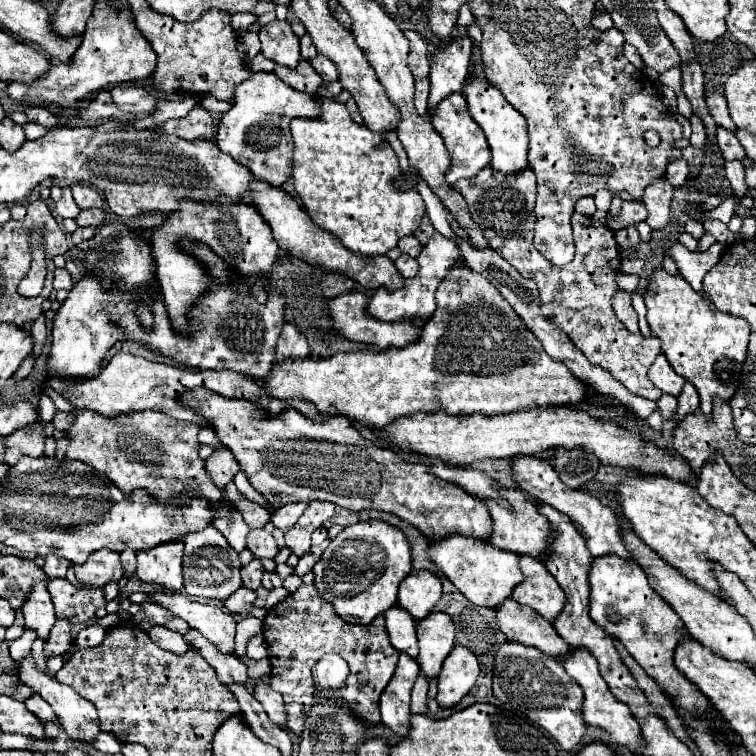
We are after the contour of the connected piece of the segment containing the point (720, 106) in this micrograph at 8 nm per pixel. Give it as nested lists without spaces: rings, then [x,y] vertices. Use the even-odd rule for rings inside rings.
[[[708,93],[706,95],[706,105],[708,105],[708,111],[714,117],[714,121],[716,121],[718,127],[724,127],[724,129],[736,133],[736,127],[734,127],[734,121],[730,119],[730,113],[728,113],[728,105],[726,105],[724,95]]]

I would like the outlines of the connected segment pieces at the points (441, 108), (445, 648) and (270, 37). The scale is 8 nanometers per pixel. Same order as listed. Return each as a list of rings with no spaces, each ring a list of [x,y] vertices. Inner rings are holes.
[[[462,91],[446,97],[442,103],[438,103],[432,109],[430,115],[430,123],[438,129],[438,133],[444,139],[446,149],[450,151],[450,159],[452,165],[446,171],[446,183],[454,185],[458,179],[472,179],[482,167],[486,167],[490,163],[490,149],[486,143],[486,137],[482,135],[482,129],[478,127],[478,123],[474,123],[474,119],[470,119],[470,113],[466,111],[466,99],[462,95]]]
[[[434,611],[430,613],[426,619],[418,621],[416,625],[416,631],[418,631],[418,649],[420,649],[420,655],[416,657],[418,665],[420,665],[420,673],[430,681],[430,679],[436,679],[442,671],[442,663],[444,659],[448,657],[448,653],[454,649],[454,623],[452,619],[446,615],[446,613],[440,613],[440,611]]]
[[[272,21],[260,29],[262,53],[278,65],[294,69],[300,61],[300,41],[290,29],[288,21]]]

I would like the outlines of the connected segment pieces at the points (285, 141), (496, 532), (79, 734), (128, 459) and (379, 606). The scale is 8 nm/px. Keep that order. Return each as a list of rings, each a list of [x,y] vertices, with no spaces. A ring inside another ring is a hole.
[[[254,73],[236,87],[234,105],[224,113],[218,125],[216,143],[238,163],[250,167],[254,177],[264,179],[270,185],[282,185],[292,175],[294,141],[290,135],[290,121],[296,117],[316,119],[318,115],[320,105],[312,95],[286,87],[274,73]]]
[[[504,487],[502,499],[506,499],[510,507],[502,507],[494,499],[486,499],[488,511],[492,515],[492,527],[494,527],[488,541],[498,549],[506,549],[506,551],[512,551],[516,555],[530,555],[534,559],[540,559],[542,553],[546,553],[546,549],[550,547],[550,541],[552,541],[548,519],[538,513],[536,503],[532,503],[532,499],[526,497],[526,493],[520,491],[520,489]]]
[[[26,655],[24,659],[16,661],[14,673],[16,673],[16,677],[18,677],[18,681],[20,681],[22,685],[28,685],[28,687],[34,689],[38,695],[42,695],[42,699],[44,699],[46,703],[50,703],[50,707],[52,707],[52,709],[56,711],[56,715],[58,715],[60,725],[66,729],[66,733],[68,733],[72,739],[82,741],[82,743],[90,743],[90,741],[100,733],[96,707],[94,707],[90,701],[86,701],[84,697],[80,697],[72,687],[58,683],[58,681],[56,681],[54,677],[50,677],[46,671],[38,669],[38,667],[34,665],[32,655]]]
[[[82,409],[76,413],[72,427],[64,433],[70,441],[64,459],[92,465],[122,491],[146,489],[150,495],[158,495],[158,499],[170,499],[170,495],[178,495],[182,487],[198,487],[198,491],[206,491],[210,499],[222,499],[222,491],[210,483],[204,461],[198,457],[198,431],[200,425],[196,423],[178,421],[150,409],[116,417],[102,417],[90,409]]]
[[[382,521],[348,525],[334,541],[330,541],[312,571],[318,595],[334,607],[336,615],[342,615],[344,621],[350,617],[352,623],[368,625],[376,615],[382,615],[396,605],[398,585],[412,571],[410,543],[400,529]]]

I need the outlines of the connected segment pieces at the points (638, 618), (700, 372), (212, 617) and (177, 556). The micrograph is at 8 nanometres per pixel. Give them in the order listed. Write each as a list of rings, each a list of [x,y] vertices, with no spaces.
[[[618,555],[596,557],[588,571],[588,581],[592,621],[626,647],[636,663],[664,689],[678,709],[694,711],[694,715],[714,715],[716,709],[710,701],[698,693],[698,687],[694,687],[688,679],[682,679],[674,667],[674,643],[678,643],[678,635],[682,635],[684,627],[682,621],[672,615],[672,609],[664,605],[666,601],[662,601],[662,597],[648,585],[642,567],[638,567],[636,561],[622,559]]]
[[[656,269],[650,275],[646,293],[644,293],[644,303],[646,303],[646,321],[652,329],[652,333],[660,339],[662,343],[662,353],[670,361],[670,367],[690,381],[698,395],[700,395],[700,409],[704,415],[710,419],[712,411],[712,397],[718,395],[720,399],[728,401],[730,395],[738,389],[738,377],[742,373],[742,363],[746,359],[746,347],[748,347],[748,337],[750,337],[750,325],[742,317],[734,317],[728,313],[722,313],[712,307],[712,303],[698,291],[694,291],[688,281],[682,275],[668,275],[664,269]]]
[[[154,591],[150,593],[150,599],[160,607],[172,611],[174,615],[182,617],[192,629],[198,629],[202,635],[206,635],[206,639],[210,639],[220,651],[234,653],[236,621],[234,615],[230,615],[222,607],[202,605],[190,601],[180,593],[168,593],[168,591]]]
[[[162,543],[162,547],[154,547],[150,551],[136,553],[136,575],[172,591],[180,591],[182,585],[182,551],[184,543]]]

